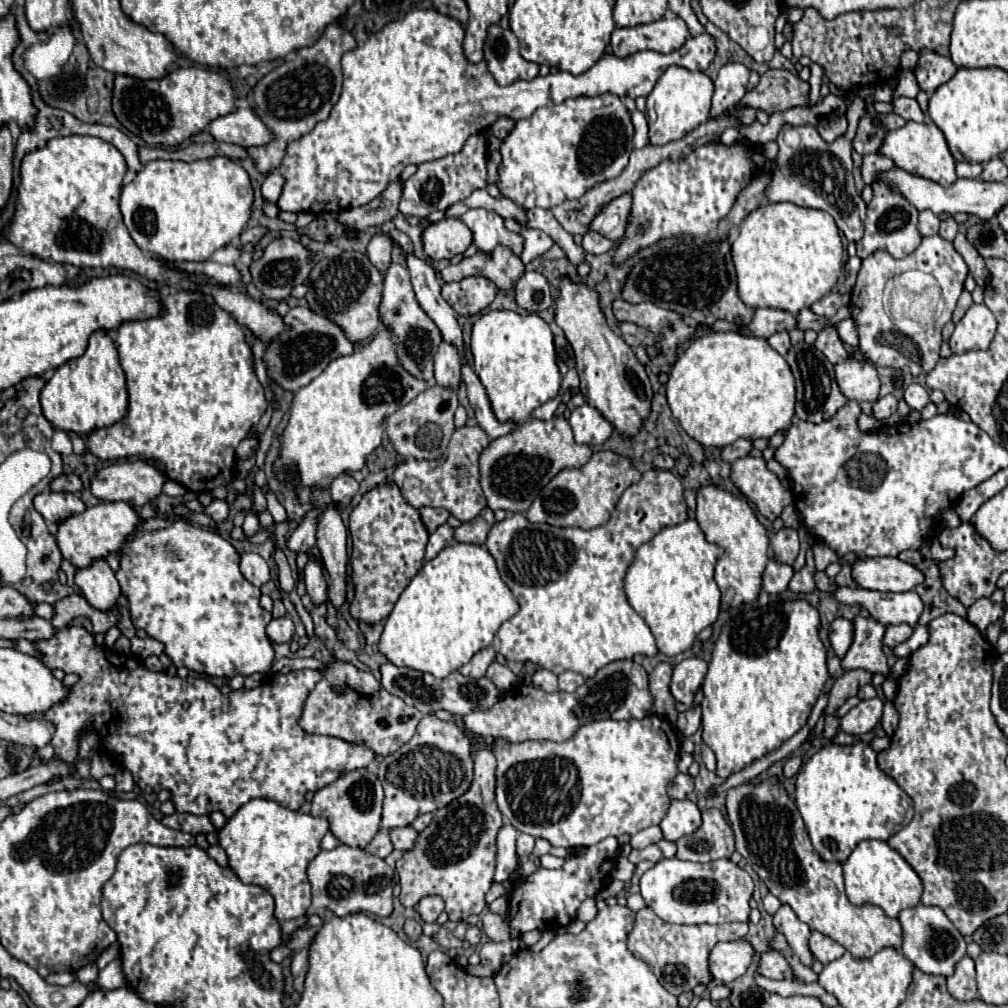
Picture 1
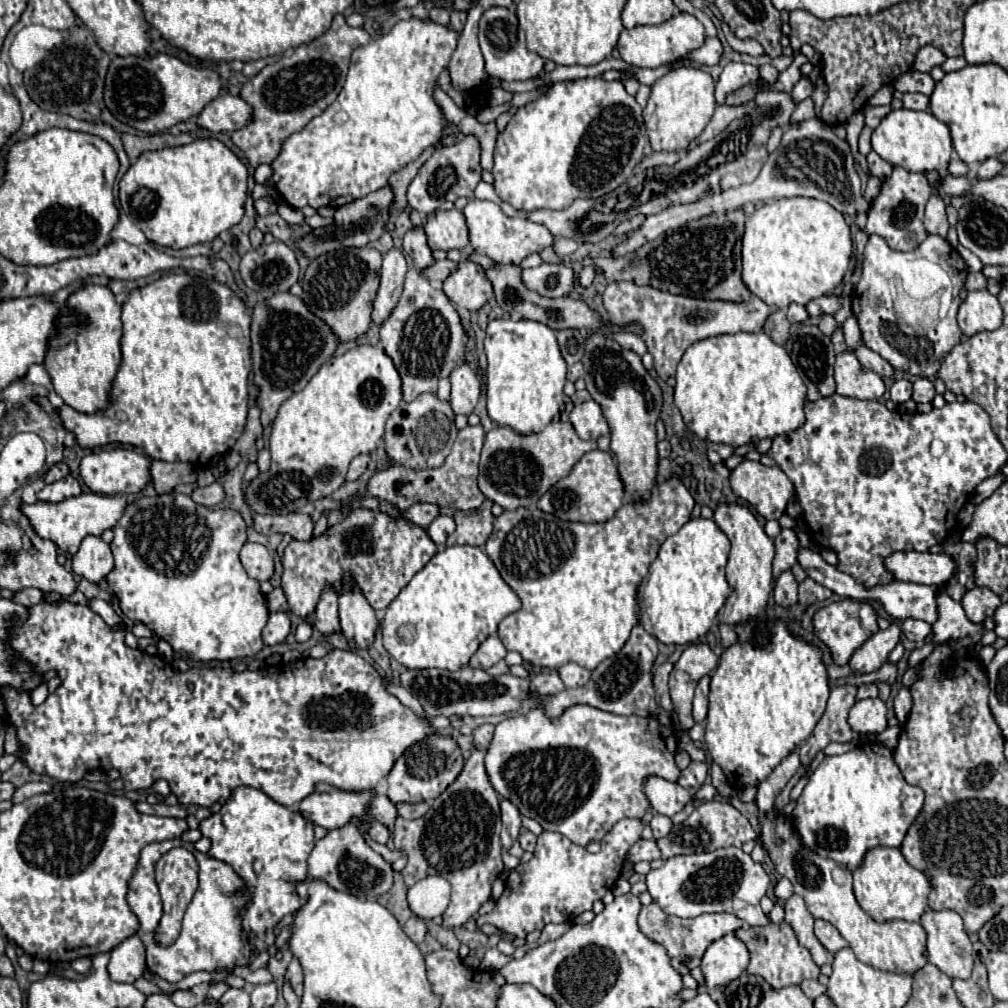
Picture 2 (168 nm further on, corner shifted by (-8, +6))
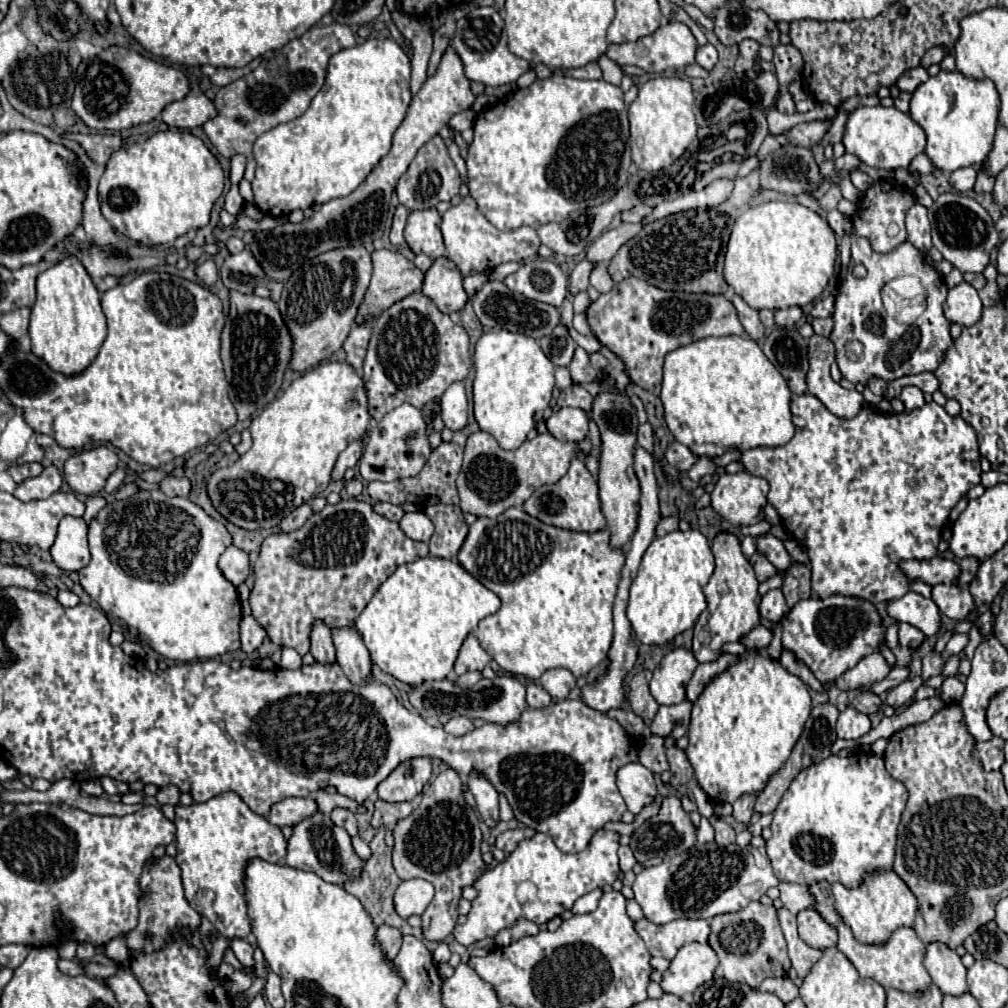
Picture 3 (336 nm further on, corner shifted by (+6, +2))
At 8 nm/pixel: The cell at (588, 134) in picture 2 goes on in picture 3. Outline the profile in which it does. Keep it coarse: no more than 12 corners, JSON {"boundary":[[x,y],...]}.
{"boundary":[[535,80],[483,108],[469,194],[499,230],[611,200],[623,90]]}

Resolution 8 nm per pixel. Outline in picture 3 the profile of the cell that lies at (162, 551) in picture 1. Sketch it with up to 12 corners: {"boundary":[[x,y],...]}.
{"boundary":[[159,488],[91,520],[77,574],[181,662],[241,648],[231,534]]}

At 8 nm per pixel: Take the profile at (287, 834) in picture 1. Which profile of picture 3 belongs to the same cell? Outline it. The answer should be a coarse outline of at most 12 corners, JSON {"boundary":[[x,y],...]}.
{"boundary":[[233,792],[177,804],[185,898],[221,936],[251,932],[247,860],[281,830]]}

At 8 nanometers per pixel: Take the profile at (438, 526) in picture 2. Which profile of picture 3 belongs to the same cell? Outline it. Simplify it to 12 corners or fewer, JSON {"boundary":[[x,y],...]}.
{"boundary":[[421,510],[405,512],[399,528],[411,540],[427,542],[433,522]]}

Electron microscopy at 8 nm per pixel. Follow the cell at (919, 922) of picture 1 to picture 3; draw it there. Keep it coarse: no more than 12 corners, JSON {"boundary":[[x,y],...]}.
{"boundary":[[927,944],[925,968],[943,994],[967,992],[957,952]]}

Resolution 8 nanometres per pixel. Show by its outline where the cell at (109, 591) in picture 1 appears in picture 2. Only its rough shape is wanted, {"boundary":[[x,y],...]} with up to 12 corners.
{"boundary":[[87,536],[73,556],[73,572],[93,584],[115,568],[111,548]]}

